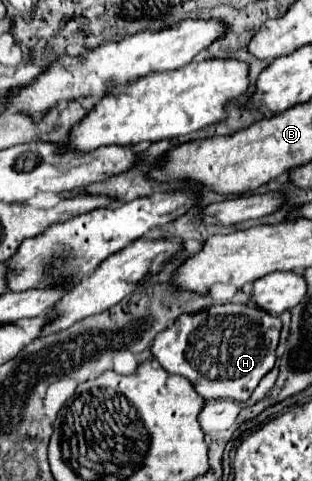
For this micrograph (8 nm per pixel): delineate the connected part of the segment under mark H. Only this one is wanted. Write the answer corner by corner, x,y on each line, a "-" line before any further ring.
220,304
210,306
204,312
182,314
168,330
162,330
152,342
152,354
172,374
180,374
192,382
196,392
204,400
212,398
232,398
246,402
258,382
274,368
276,364
276,346
280,340
282,320
266,310
260,310
256,304

